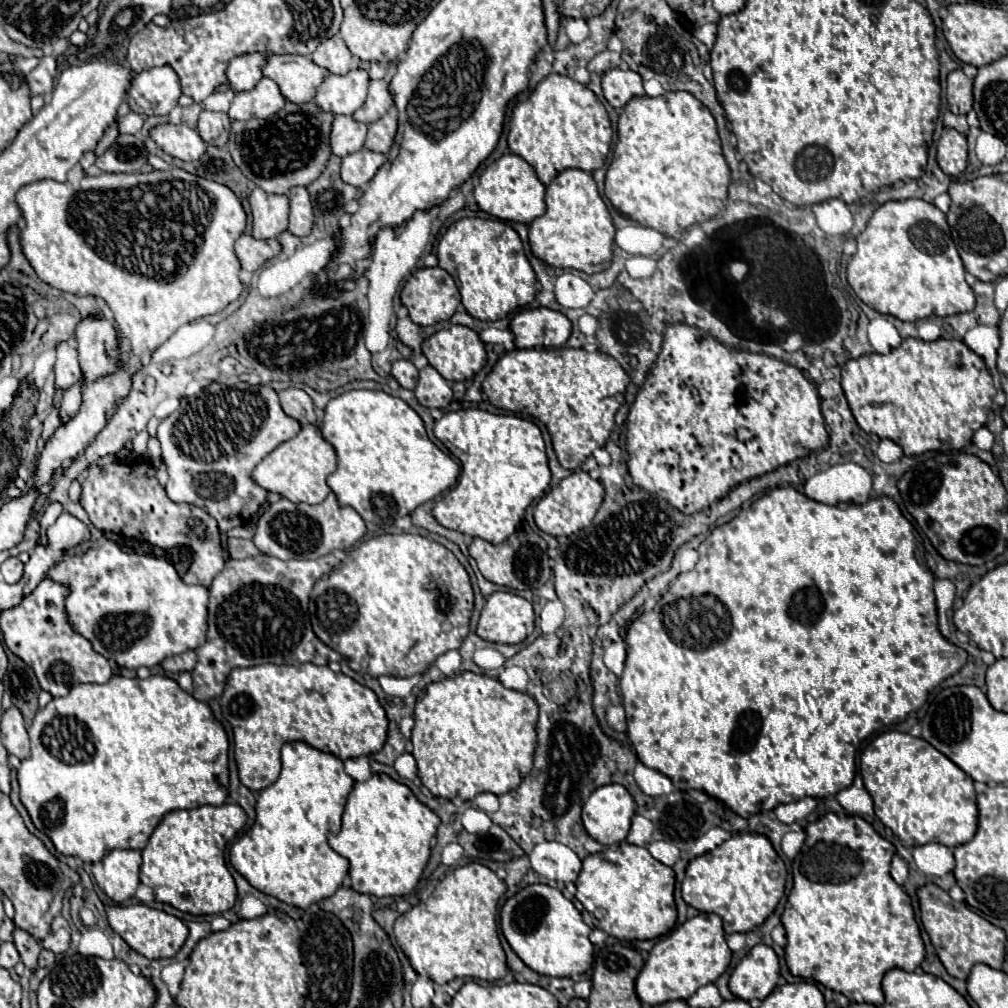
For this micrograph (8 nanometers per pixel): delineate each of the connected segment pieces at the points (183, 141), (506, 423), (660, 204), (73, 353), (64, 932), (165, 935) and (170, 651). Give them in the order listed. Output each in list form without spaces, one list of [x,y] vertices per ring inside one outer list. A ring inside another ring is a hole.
[[[159,124],[149,132],[151,140],[169,156],[179,160],[197,160],[207,144],[187,124]]]
[[[467,408],[445,412],[433,432],[463,466],[459,482],[435,504],[433,516],[449,530],[501,544],[515,532],[527,506],[541,498],[551,482],[539,426],[519,416]]]
[[[667,92],[659,98],[633,98],[619,114],[619,142],[605,176],[605,196],[627,218],[649,226],[665,236],[677,236],[693,224],[701,224],[723,212],[727,186],[731,180],[729,166],[721,152],[721,140],[715,120],[689,92]]]
[[[63,342],[57,346],[57,362],[55,362],[55,386],[59,390],[67,390],[71,388],[79,378],[81,378],[81,370],[79,370],[79,360],[77,360],[77,350],[71,342]]]
[[[57,916],[51,924],[51,934],[41,942],[41,946],[51,950],[53,954],[61,954],[69,948],[69,942],[71,942],[69,922],[63,916]]]
[[[129,904],[129,906],[107,906],[107,918],[111,928],[139,954],[145,958],[173,958],[183,942],[187,940],[189,928],[183,920],[179,920],[173,914],[167,914],[163,910],[149,908],[145,904]]]
[[[107,540],[105,546],[97,550],[89,550],[83,556],[71,556],[59,562],[47,572],[47,578],[71,588],[65,602],[71,626],[83,634],[99,654],[115,660],[123,668],[151,668],[161,664],[167,656],[195,650],[205,644],[209,590],[205,586],[187,586],[179,578],[177,570],[163,558],[127,554],[115,542]]]

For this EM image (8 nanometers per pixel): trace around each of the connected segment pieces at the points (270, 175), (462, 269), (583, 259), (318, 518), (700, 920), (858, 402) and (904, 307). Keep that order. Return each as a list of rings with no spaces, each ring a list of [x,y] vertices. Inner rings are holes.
[[[285,104],[267,120],[233,120],[227,148],[241,172],[269,194],[287,194],[295,186],[309,186],[329,162],[329,132],[333,112],[321,112],[317,104]]]
[[[463,218],[449,226],[449,230],[443,234],[437,246],[437,258],[439,266],[451,272],[457,278],[459,292],[463,296],[463,306],[467,312],[479,320],[499,320],[509,314],[515,314],[519,308],[531,304],[535,300],[535,272],[525,256],[523,242],[519,234],[503,224],[501,220],[493,218]]]
[[[563,170],[547,186],[545,202],[547,212],[529,224],[533,254],[555,268],[575,268],[587,274],[607,270],[613,258],[615,226],[593,176],[583,170]]]
[[[331,492],[321,504],[295,504],[281,498],[263,512],[255,530],[255,546],[279,560],[291,558],[321,558],[333,550],[349,550],[365,536],[365,522],[351,506],[341,506]],[[311,542],[311,544],[309,544]]]
[[[701,912],[695,918],[689,918],[685,924],[671,930],[663,940],[659,940],[653,946],[643,970],[637,976],[635,990],[639,1000],[649,1006],[663,1004],[669,1000],[685,1000],[697,988],[715,982],[727,970],[729,962],[731,950],[725,942],[721,918],[717,914]]]
[[[905,338],[889,354],[865,354],[855,360],[849,360],[843,368],[841,384],[857,424],[867,434],[875,434],[879,438],[889,438],[897,442],[905,450],[905,456],[917,456],[931,450],[961,450],[971,442],[973,432],[987,422],[987,412],[995,396],[995,386],[985,366],[985,360],[973,354],[973,350],[967,348],[961,340],[945,338],[939,338],[935,342]]]
[[[919,198],[885,202],[873,212],[867,228],[857,236],[857,252],[849,260],[847,280],[869,308],[905,322],[915,322],[929,316],[953,316],[975,308],[975,294],[965,282],[965,266],[959,258],[955,242],[951,240],[945,214]]]

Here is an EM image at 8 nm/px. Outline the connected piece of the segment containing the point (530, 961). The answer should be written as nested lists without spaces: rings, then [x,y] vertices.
[[[531,884],[517,892],[513,898],[509,898],[501,908],[501,930],[515,954],[537,974],[575,976],[585,974],[593,964],[593,944],[589,942],[591,928],[583,922],[583,916],[573,906],[573,902],[567,900],[557,888],[551,888],[547,884]]]

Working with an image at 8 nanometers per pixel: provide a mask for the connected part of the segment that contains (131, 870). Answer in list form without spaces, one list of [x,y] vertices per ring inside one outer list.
[[[113,850],[101,862],[93,864],[93,878],[97,886],[113,900],[125,902],[131,900],[139,886],[139,868],[141,868],[141,852],[139,850]]]

